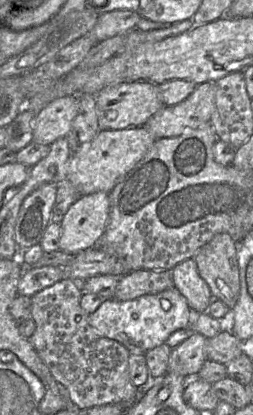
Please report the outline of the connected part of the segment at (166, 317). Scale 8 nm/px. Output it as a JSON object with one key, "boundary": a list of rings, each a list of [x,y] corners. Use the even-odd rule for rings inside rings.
{"boundary":[[[172,287],[158,294],[147,294],[129,301],[118,301],[115,299],[105,300],[96,311],[88,315],[88,323],[93,327],[97,334],[116,340],[121,343],[130,354],[145,354],[161,344],[164,344],[168,337],[179,329],[192,327],[192,319],[197,313],[193,311],[187,300],[177,288]]]}

